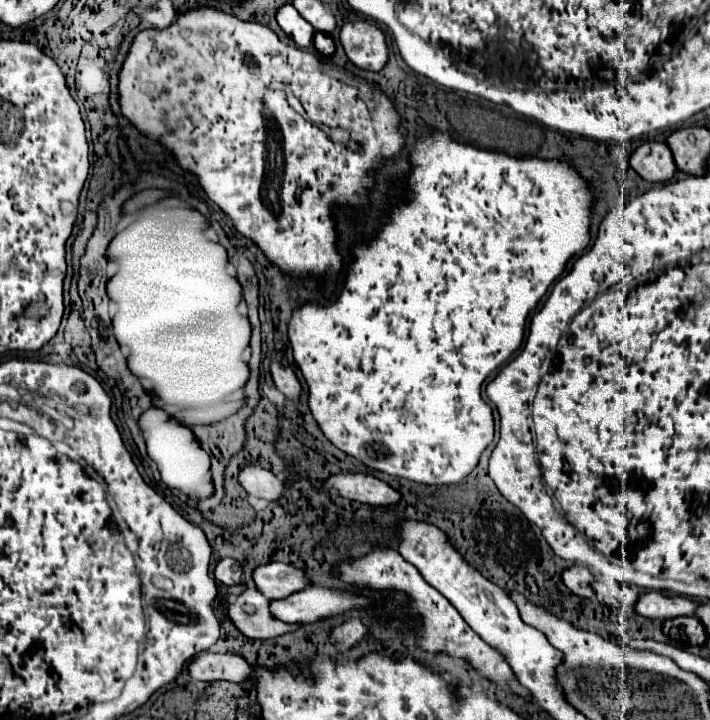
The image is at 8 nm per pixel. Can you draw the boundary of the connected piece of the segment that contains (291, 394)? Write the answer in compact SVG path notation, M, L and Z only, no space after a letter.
M273 360L271 362L271 378L273 378L277 390L285 394L285 398L289 398L289 400L299 398L301 384L299 384L299 380L297 380L297 376L295 376L291 366L283 366L281 362Z

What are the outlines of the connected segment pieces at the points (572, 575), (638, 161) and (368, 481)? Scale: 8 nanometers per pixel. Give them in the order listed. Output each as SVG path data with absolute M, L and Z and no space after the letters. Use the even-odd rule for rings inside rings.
M571 566L571 568L563 570L563 582L573 594L583 596L583 598L593 598L593 588L591 588L593 576L587 568Z
M645 142L631 156L631 168L647 182L667 182L677 172L673 154L663 142Z
M333 474L323 482L323 486L327 490L337 490L343 498L363 504L389 506L401 500L397 490L393 490L389 484L381 482L371 474Z

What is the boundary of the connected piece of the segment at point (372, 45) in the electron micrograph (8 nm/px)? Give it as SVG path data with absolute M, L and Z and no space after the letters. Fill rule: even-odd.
M345 22L341 28L341 44L347 58L363 70L381 70L387 62L387 44L379 28L369 22Z

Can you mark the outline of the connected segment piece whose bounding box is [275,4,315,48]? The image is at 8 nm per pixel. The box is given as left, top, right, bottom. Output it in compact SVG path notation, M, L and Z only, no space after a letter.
M285 4L277 10L277 24L281 26L281 30L299 46L299 48L307 48L313 40L313 34L315 30L311 28L309 22L305 22L299 12L291 6L291 4Z

